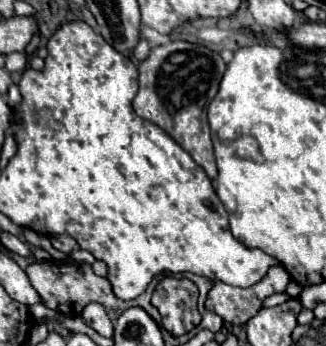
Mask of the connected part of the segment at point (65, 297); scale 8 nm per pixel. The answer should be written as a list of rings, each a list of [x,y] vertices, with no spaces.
[[[47,260],[47,262],[31,262],[25,272],[27,272],[27,276],[29,276],[33,288],[35,288],[37,294],[41,296],[41,304],[45,304],[47,308],[51,308],[51,310],[55,310],[55,312],[59,312],[59,314],[65,314],[65,316],[79,316],[81,310],[83,310],[87,304],[99,302],[99,304],[105,306],[105,310],[107,310],[111,322],[115,322],[115,320],[119,318],[119,314],[121,314],[123,310],[131,308],[131,306],[141,306],[141,308],[145,308],[145,310],[155,318],[157,323],[160,324],[161,322],[160,313],[157,312],[155,306],[151,304],[151,294],[153,294],[153,290],[157,288],[157,282],[162,280],[162,275],[153,278],[151,284],[149,284],[149,288],[147,288],[139,298],[125,302],[125,300],[115,298],[115,294],[111,292],[111,284],[109,284],[105,278],[95,276],[89,264]]]

